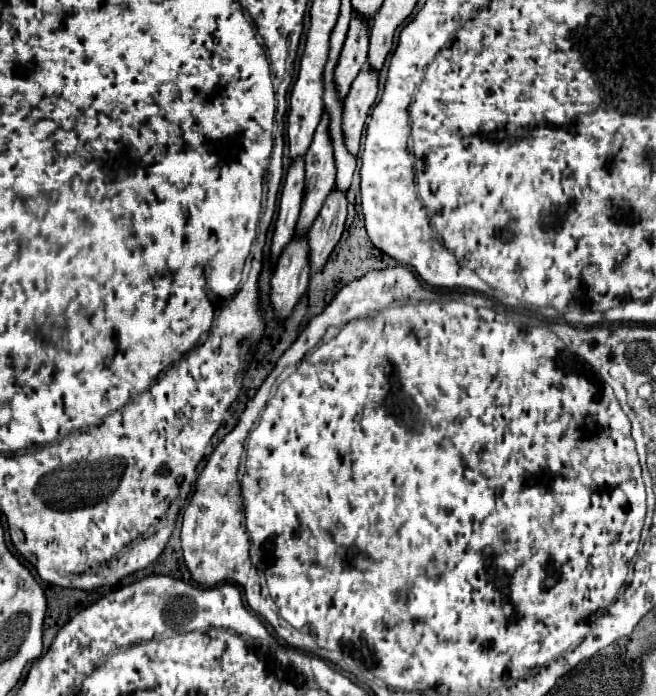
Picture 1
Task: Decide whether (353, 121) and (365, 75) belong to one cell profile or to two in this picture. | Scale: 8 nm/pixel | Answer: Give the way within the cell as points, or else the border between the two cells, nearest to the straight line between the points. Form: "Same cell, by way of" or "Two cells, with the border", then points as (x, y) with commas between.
Same cell, by way of (351, 106), (360, 98)

